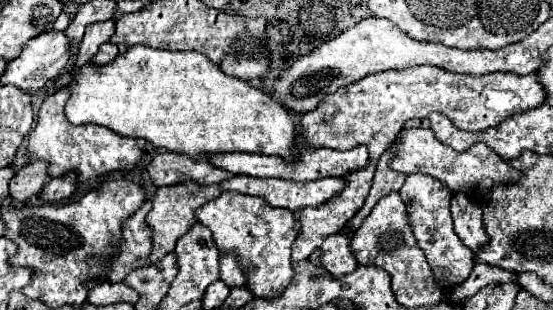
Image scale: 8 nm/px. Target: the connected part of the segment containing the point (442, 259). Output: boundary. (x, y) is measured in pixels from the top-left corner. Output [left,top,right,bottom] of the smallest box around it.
[399,173,473,289]

